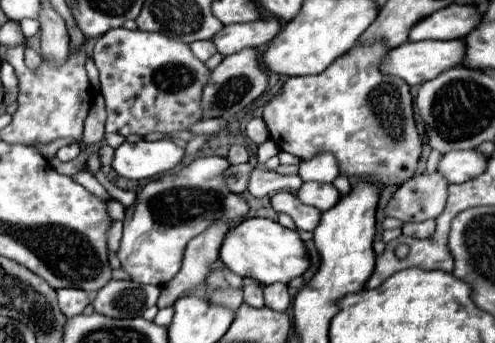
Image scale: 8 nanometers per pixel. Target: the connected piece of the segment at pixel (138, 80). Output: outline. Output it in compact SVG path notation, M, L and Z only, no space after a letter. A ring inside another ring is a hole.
M111 29L105 35L101 35L93 49L93 61L99 69L101 79L101 95L107 103L107 125L105 133L119 133L123 137L135 133L135 135L147 135L147 133L177 133L177 131L189 131L195 123L203 119L203 107L201 107L201 95L203 87L209 79L209 69L203 61L199 61L187 43L171 41L167 35L149 33L149 31L129 31L129 29Z

